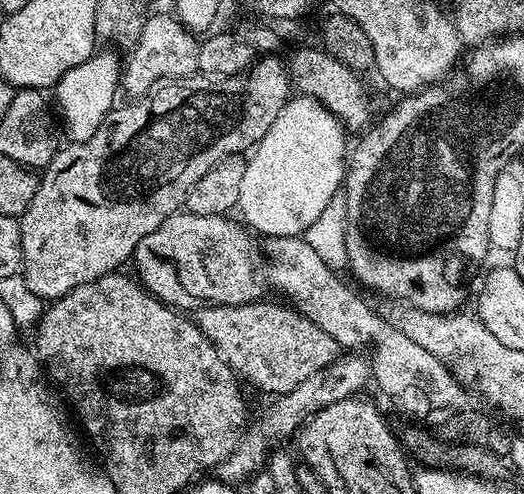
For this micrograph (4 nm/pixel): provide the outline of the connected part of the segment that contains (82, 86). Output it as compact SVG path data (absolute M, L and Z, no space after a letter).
M101 52L91 56L88 62L68 70L68 74L60 78L60 82L52 92L52 95L58 99L59 110L62 111L60 124L61 127L62 124L66 127L65 139L76 144L96 134L96 130L104 122L106 115L115 107L114 95L117 94L118 88L120 92L120 60L118 64L116 57Z

